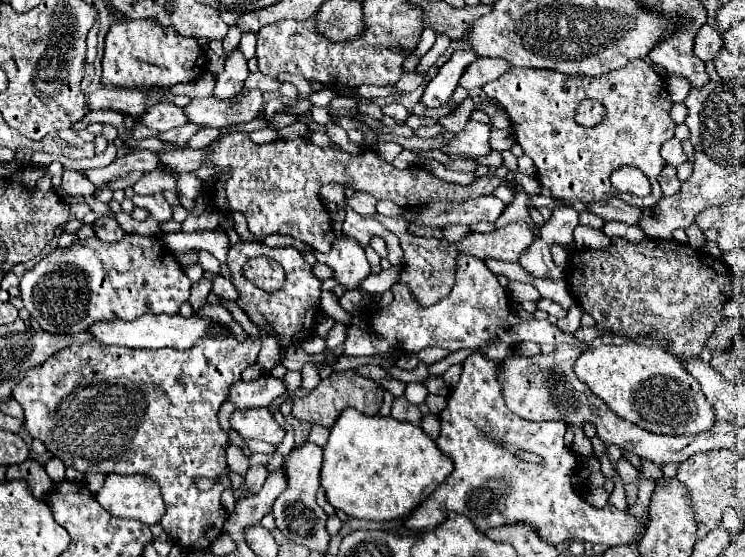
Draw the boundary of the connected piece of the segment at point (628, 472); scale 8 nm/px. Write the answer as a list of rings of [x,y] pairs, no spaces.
[[[621,457],[617,461],[617,473],[619,473],[619,477],[621,477],[623,483],[633,483],[637,479],[637,469],[625,457]]]

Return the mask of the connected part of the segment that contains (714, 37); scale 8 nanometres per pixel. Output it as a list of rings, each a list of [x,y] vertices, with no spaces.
[[[703,25],[697,35],[695,35],[695,47],[693,53],[701,59],[701,61],[713,61],[719,53],[719,49],[723,47],[723,39],[719,35],[717,29],[713,29],[711,25]]]

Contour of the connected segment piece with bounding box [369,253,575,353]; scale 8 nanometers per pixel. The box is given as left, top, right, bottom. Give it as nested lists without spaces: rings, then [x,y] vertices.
[[[463,253],[459,255],[457,277],[449,297],[441,299],[431,307],[421,307],[413,301],[409,289],[401,283],[393,285],[393,295],[393,303],[385,309],[371,313],[369,323],[373,331],[379,337],[383,337],[393,349],[403,349],[407,353],[419,353],[425,347],[443,347],[449,351],[459,351],[465,347],[477,349],[489,343],[505,343],[507,347],[515,347],[525,341],[533,341],[539,345],[551,343],[555,347],[575,343],[573,335],[569,335],[567,339],[565,333],[561,333],[559,327],[551,325],[547,319],[521,321],[513,313],[511,299],[509,295],[505,295],[505,289],[497,283],[497,277],[485,267],[485,263]]]

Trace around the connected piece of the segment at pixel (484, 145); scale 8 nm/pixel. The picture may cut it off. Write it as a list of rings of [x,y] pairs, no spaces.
[[[469,121],[463,131],[459,131],[455,137],[447,139],[443,145],[443,153],[449,157],[461,157],[461,159],[477,159],[491,153],[489,145],[491,127],[483,125],[479,121]]]

